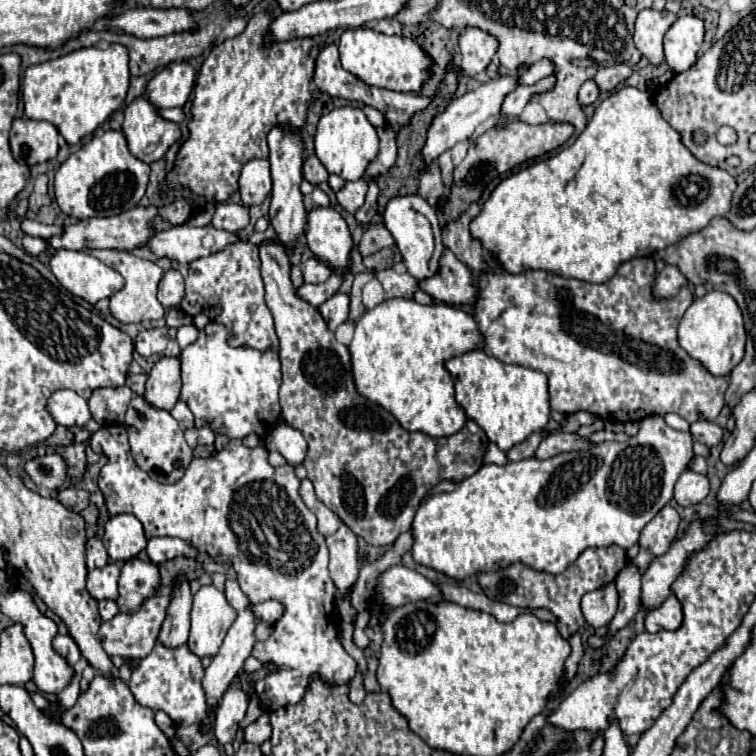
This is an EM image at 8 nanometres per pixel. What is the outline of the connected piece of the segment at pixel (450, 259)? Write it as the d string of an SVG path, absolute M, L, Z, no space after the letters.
M444 249L440 257L438 273L418 281L418 285L430 297L442 303L470 305L476 299L474 273L462 261L458 261L450 249Z

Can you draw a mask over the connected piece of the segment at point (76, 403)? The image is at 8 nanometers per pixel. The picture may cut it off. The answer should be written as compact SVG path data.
M72 389L54 391L46 401L46 409L52 415L54 423L64 427L72 427L72 425L84 427L92 417L86 399L74 393Z

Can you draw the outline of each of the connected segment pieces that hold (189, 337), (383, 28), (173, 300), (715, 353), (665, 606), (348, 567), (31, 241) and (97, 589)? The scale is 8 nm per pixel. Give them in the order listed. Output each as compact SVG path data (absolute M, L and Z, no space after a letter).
M184 325L184 327L178 329L178 337L176 337L176 341L178 341L178 345L184 349L186 345L194 343L196 337L198 337L198 329L196 329L194 325Z
M380 19L372 25L372 29L386 33L386 35L400 35L402 33L402 25L396 19Z
M170 269L168 273L164 273L162 281L160 281L160 287L158 287L158 301L166 307L166 309L172 309L176 307L182 299L184 299L184 277L180 275L180 271L176 269Z
M708 291L706 297L694 299L678 325L678 343L680 347L696 361L700 361L712 375L728 377L734 365L744 357L746 329L742 321L740 307L736 301L722 291Z
M670 595L658 609L648 611L644 619L644 627L648 633L658 633L662 629L678 629L682 625L682 605Z
M342 525L334 535L326 537L330 549L330 577L338 589L336 605L344 601L358 579L358 541L356 535Z
M25 235L22 241L24 249L33 256L45 251L49 244L45 239Z
M108 563L102 569L94 569L88 573L88 593L96 599L118 599L118 577L120 577L120 567L116 563Z

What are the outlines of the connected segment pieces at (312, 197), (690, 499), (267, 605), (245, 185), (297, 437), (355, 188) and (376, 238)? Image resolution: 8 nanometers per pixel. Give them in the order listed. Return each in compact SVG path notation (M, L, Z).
M316 187L312 193L308 193L304 197L304 205L306 205L306 211L310 211L310 209L320 207L320 205L330 205L330 201L328 201L328 195L320 187Z
M686 469L678 481L676 481L676 487L674 487L674 499L678 505L682 507L690 507L690 505L696 505L696 503L702 503L708 495L708 479L706 475L700 475L700 473L694 473L690 469Z
M264 601L264 603L258 603L254 605L254 615L270 625L274 625L274 621L278 621L278 617L282 617L282 603L280 601Z
M252 159L242 167L240 173L240 197L246 207L262 205L262 201L272 191L270 177L270 161L268 159Z
M282 423L282 425L276 425L274 431L268 435L268 449L280 451L284 455L284 459L288 461L288 465L298 467L304 463L308 445L300 431Z
M358 179L358 181L346 183L346 185L336 193L336 199L338 199L338 203L342 205L344 211L356 213L356 211L364 205L366 189L368 189L368 183L362 181L362 179Z
M378 223L378 225L370 225L364 231L364 235L358 243L358 251L362 257L366 257L366 255L372 255L372 253L376 253L384 247L390 247L390 245L394 245L394 237L382 223Z

